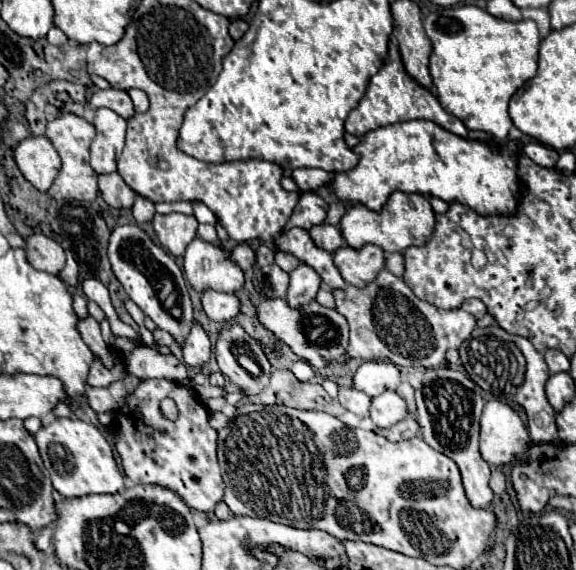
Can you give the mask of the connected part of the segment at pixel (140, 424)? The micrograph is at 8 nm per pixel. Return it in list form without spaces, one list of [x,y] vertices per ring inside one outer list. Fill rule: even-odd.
[[[140,380],[140,384],[126,394],[124,404],[116,412],[112,432],[114,432],[114,446],[122,458],[122,470],[126,478],[130,478],[134,484],[160,484],[160,486],[172,488],[184,498],[184,502],[190,508],[200,512],[214,512],[216,504],[222,500],[222,494],[224,494],[224,482],[216,460],[218,432],[210,426],[210,414],[204,402],[196,400],[196,394],[188,386],[172,380]],[[166,396],[176,400],[176,406],[178,406],[176,422],[170,422],[160,414],[158,404]]]

